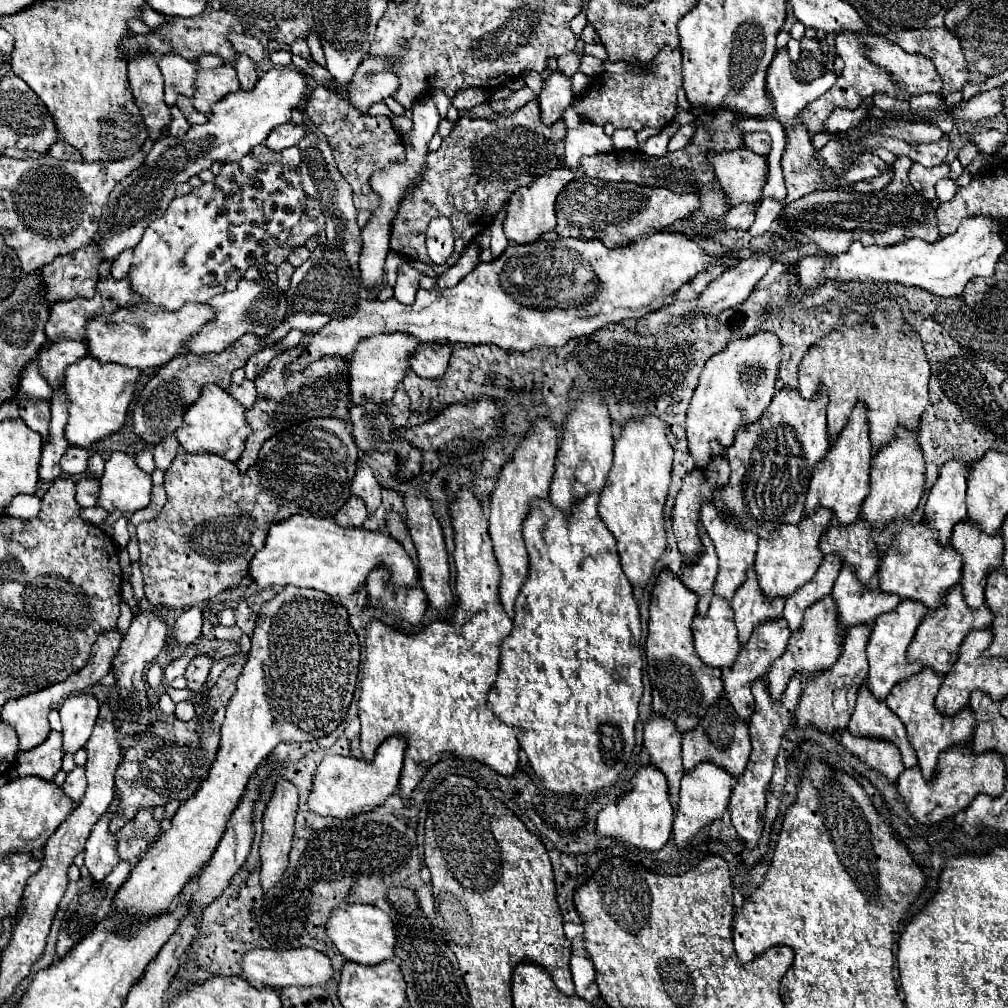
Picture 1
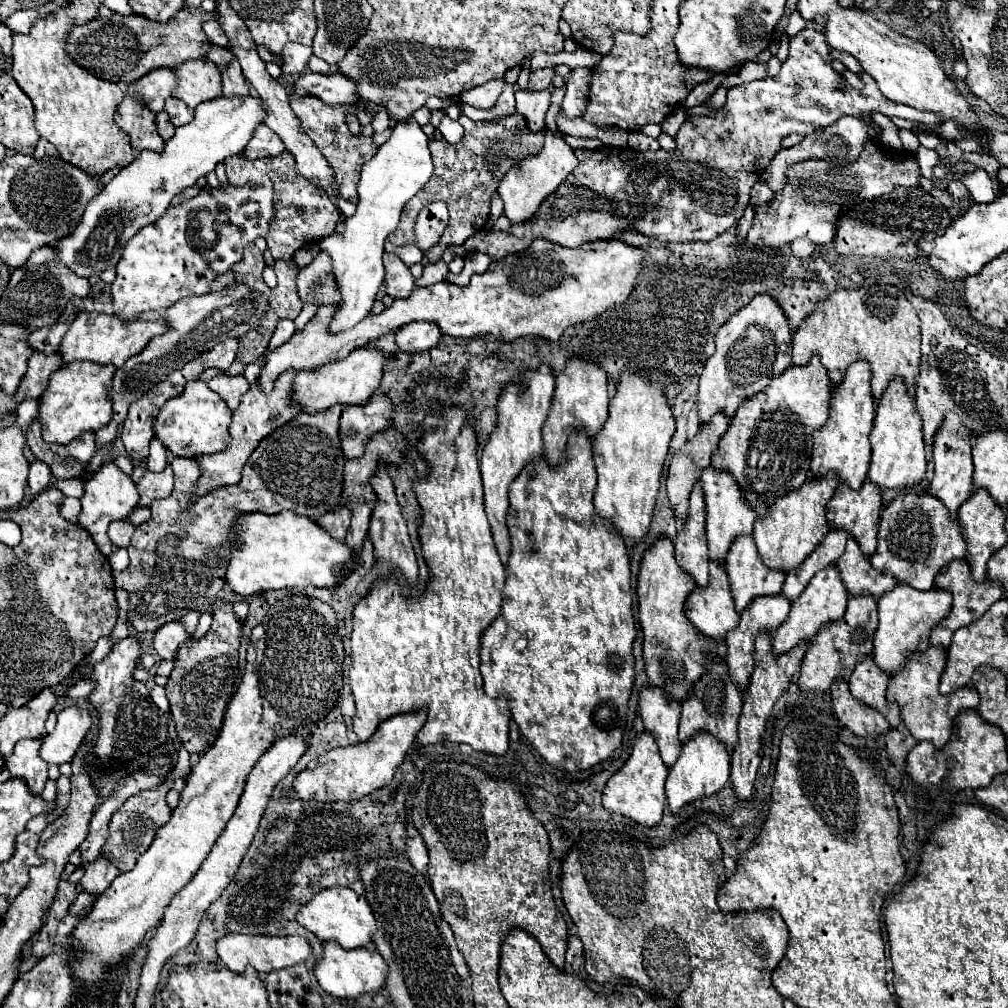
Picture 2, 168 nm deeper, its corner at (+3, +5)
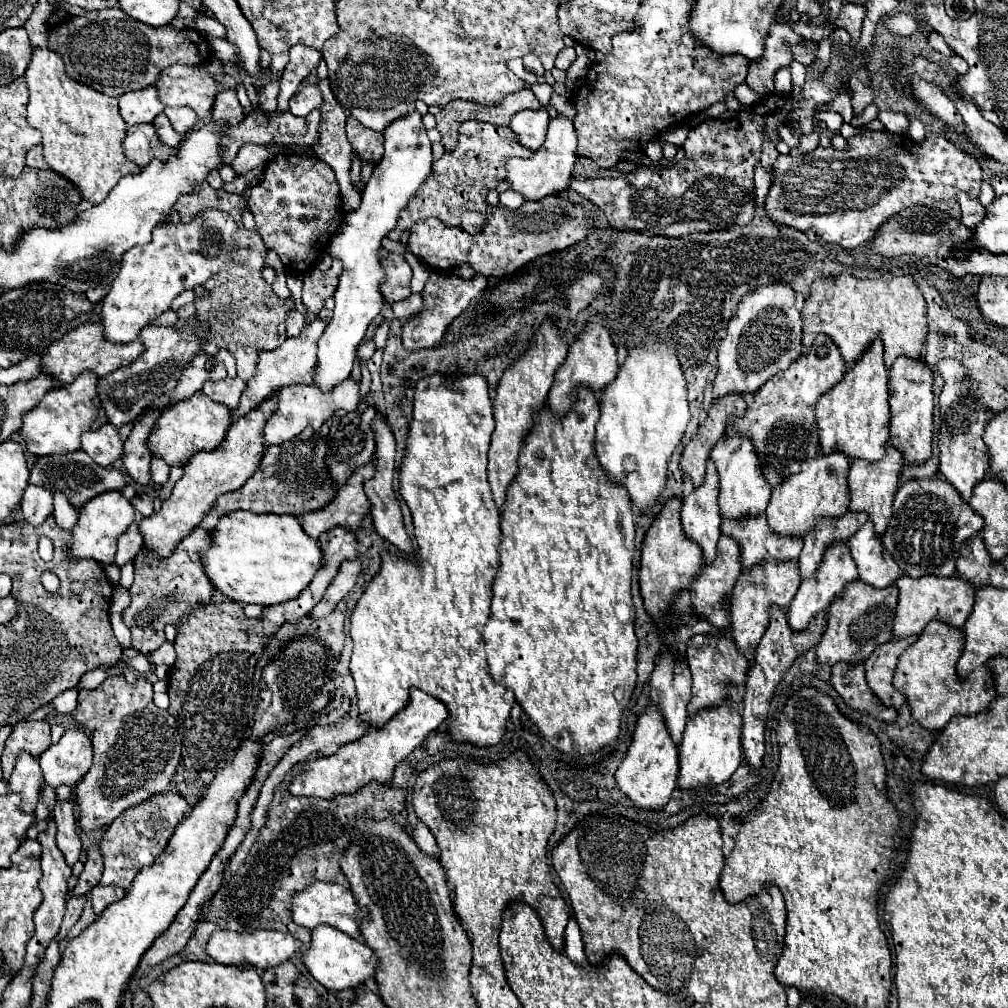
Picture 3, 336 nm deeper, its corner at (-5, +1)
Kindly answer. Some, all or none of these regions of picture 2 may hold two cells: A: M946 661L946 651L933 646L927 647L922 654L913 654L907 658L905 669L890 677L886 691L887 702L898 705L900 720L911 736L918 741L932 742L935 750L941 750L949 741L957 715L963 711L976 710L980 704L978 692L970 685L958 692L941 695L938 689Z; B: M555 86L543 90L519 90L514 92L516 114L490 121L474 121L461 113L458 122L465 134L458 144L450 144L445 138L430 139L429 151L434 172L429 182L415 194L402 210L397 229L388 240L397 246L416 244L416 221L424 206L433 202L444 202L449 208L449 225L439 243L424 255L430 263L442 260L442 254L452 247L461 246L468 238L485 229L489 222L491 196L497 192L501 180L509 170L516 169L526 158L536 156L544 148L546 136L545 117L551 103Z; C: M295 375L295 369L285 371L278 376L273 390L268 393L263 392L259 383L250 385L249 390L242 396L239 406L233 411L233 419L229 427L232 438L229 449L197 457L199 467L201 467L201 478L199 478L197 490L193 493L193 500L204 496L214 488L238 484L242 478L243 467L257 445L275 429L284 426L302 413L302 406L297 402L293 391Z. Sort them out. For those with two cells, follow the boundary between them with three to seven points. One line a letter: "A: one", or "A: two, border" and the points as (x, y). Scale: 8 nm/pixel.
A: one
B: two, border (516, 113), (519, 113), (524, 118), (526, 125), (533, 131), (545, 129)
C: one

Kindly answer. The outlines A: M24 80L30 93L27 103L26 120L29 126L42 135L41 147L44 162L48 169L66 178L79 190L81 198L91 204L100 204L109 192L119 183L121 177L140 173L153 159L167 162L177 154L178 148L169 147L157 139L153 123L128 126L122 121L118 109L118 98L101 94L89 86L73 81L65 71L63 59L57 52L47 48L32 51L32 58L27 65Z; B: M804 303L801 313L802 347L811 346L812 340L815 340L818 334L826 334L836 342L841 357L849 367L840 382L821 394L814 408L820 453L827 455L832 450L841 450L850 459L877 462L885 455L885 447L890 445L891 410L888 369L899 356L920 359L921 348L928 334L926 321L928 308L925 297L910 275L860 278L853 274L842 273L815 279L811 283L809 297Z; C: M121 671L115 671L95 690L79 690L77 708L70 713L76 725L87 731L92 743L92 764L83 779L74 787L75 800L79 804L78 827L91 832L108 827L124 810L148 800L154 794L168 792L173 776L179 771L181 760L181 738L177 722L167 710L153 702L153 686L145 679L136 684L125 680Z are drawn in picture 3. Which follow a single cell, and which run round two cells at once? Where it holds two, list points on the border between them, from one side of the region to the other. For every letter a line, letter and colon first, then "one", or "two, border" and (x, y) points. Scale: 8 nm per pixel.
A: two, border (128, 126), (121, 142), (122, 152), (139, 169)
B: two, border (850, 367), (878, 336), (882, 341), (883, 363), (887, 369)
C: one

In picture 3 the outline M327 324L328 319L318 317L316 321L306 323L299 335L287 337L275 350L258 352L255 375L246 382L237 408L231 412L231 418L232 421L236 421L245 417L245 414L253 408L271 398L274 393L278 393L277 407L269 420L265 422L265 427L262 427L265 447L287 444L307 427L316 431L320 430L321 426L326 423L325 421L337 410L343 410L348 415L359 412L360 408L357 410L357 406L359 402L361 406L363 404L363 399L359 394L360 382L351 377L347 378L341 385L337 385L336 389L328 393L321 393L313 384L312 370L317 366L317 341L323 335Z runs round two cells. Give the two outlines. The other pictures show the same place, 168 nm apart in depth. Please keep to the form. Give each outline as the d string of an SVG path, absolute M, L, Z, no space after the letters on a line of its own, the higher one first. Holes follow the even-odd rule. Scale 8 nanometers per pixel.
M318 317L316 321L306 323L299 335L287 337L275 350L258 352L255 375L246 382L237 408L231 412L232 421L245 417L245 414L271 398L274 393L278 393L285 386L313 384L312 370L317 366L317 341L323 335L327 324L328 319Z
M350 377L328 393L321 393L314 384L292 385L281 388L278 391L277 407L270 415L269 420L265 422L265 427L262 427L262 439L265 447L287 444L307 427L316 431L320 430L321 426L326 423L325 421L337 410L343 410L348 415L357 414L360 410L360 408L357 410L359 402L361 406L363 404L363 399L359 394L359 384L360 382Z

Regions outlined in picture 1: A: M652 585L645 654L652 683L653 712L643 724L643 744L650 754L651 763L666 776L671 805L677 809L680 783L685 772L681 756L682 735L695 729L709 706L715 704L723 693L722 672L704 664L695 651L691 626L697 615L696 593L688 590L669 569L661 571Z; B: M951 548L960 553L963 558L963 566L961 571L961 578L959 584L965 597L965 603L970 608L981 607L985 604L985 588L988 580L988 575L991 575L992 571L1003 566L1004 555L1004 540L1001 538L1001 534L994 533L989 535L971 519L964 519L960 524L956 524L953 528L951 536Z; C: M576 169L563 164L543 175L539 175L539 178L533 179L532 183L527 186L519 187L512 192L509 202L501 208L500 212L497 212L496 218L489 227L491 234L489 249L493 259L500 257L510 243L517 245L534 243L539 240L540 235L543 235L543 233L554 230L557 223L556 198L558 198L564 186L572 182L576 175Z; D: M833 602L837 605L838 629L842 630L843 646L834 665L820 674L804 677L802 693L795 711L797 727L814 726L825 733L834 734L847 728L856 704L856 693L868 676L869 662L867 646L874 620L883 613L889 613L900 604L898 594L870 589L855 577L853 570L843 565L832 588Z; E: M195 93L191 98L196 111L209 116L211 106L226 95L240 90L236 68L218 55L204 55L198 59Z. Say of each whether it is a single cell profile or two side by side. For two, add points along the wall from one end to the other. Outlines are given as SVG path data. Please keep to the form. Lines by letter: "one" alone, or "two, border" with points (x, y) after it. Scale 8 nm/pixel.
A: two, border (652, 712), (669, 718), (682, 734)
B: one
C: two, border (506, 205), (506, 214), (502, 221), (502, 231), (510, 242)
D: two, border (871, 627), (860, 623), (852, 626), (844, 633)
E: two, border (226, 63), (220, 66), (199, 68)

